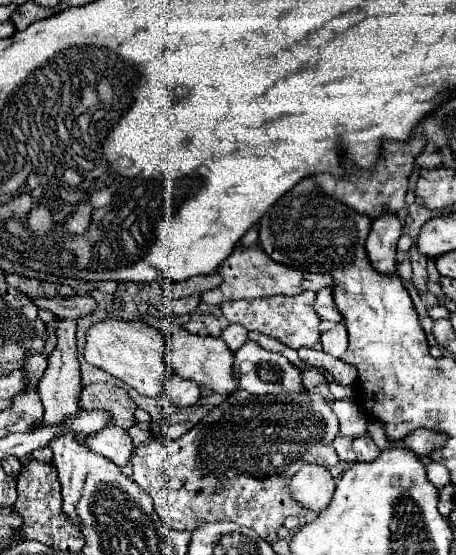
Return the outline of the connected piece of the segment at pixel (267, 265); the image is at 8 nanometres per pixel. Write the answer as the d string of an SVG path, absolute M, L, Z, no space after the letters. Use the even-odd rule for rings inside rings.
M241 243L235 247L235 253L219 265L217 273L223 277L223 283L217 289L209 289L207 293L201 293L201 299L209 305L221 305L225 301L235 299L255 299L255 297L269 297L269 295L297 295L303 293L303 273L299 269L291 269L287 265L281 265L267 257L263 249L255 243L251 247L243 247Z

